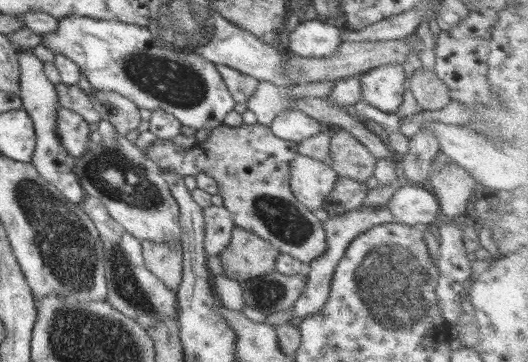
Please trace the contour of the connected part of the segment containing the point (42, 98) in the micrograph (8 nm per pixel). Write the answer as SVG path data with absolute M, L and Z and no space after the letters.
M30 49L18 51L20 71L20 91L17 97L22 101L23 110L32 118L35 129L36 147L32 154L31 164L48 183L52 183L72 203L80 204L84 199L84 189L78 183L76 173L72 172L73 163L68 161L70 155L58 137L56 116L58 116L56 87L44 74L44 63Z

